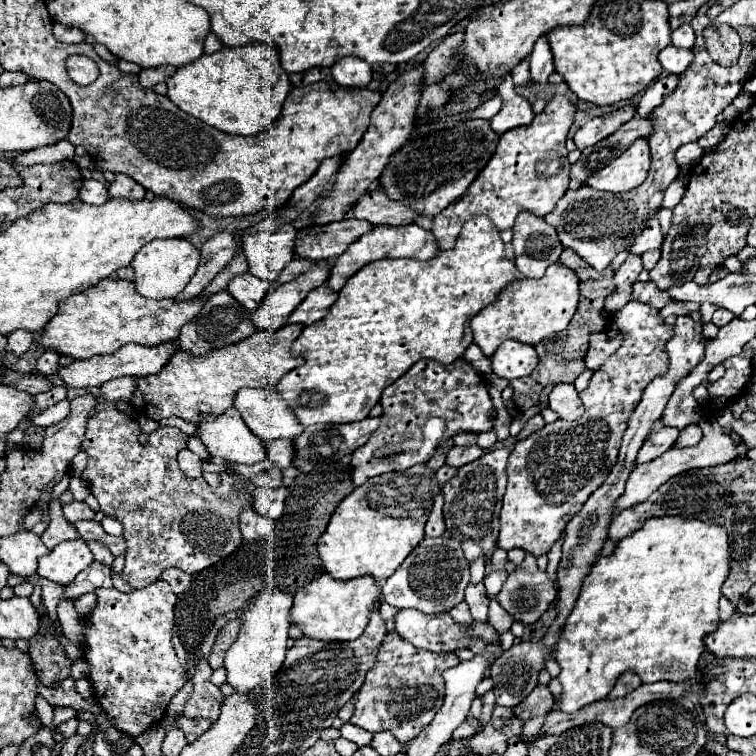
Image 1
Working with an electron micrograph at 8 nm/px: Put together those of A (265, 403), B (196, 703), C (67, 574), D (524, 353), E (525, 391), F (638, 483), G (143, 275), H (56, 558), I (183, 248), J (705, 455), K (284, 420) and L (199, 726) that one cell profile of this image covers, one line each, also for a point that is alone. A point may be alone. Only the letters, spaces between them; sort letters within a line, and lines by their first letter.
A K
B
C H
D
E
F J
G I
L

